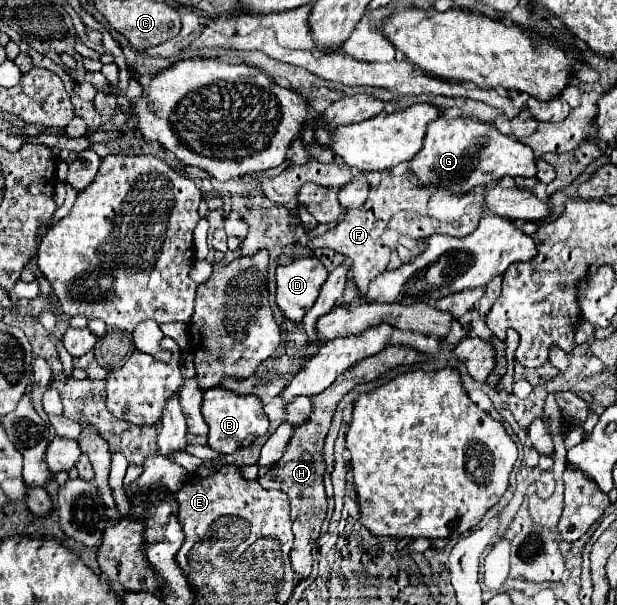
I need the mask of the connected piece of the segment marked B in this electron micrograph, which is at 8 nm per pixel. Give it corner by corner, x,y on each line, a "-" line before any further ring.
219,386
205,390
203,416
209,424
209,446
221,454
233,454
249,436
265,436
269,430
269,418
255,396
239,396

